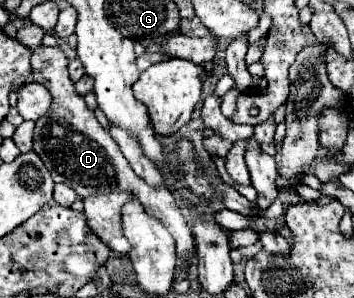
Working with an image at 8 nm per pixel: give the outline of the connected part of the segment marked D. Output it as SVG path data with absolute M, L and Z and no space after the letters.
M37 46L37 48L33 48L33 56L31 56L33 78L35 78L35 82L43 84L51 92L51 96L53 96L51 110L43 118L39 118L35 122L35 130L33 130L33 150L35 150L35 154L39 154L39 158L43 158L43 162L45 162L45 166L51 172L51 176L53 176L55 182L63 182L63 184L71 186L81 198L87 198L91 194L101 194L101 192L135 192L139 196L141 204L145 206L147 214L151 214L157 220L161 220L163 226L175 238L175 242L177 242L177 258L179 260L191 260L193 258L193 236L191 236L191 230L187 228L183 212L175 204L173 194L165 186L157 186L157 188L149 186L147 182L143 182L143 178L139 178L131 170L131 164L125 160L125 156L119 150L119 144L97 122L93 110L87 108L83 96L75 94L75 84L69 78L67 64L69 64L69 60L67 60L67 56L65 56L65 52L61 48L49 48L49 46Z

